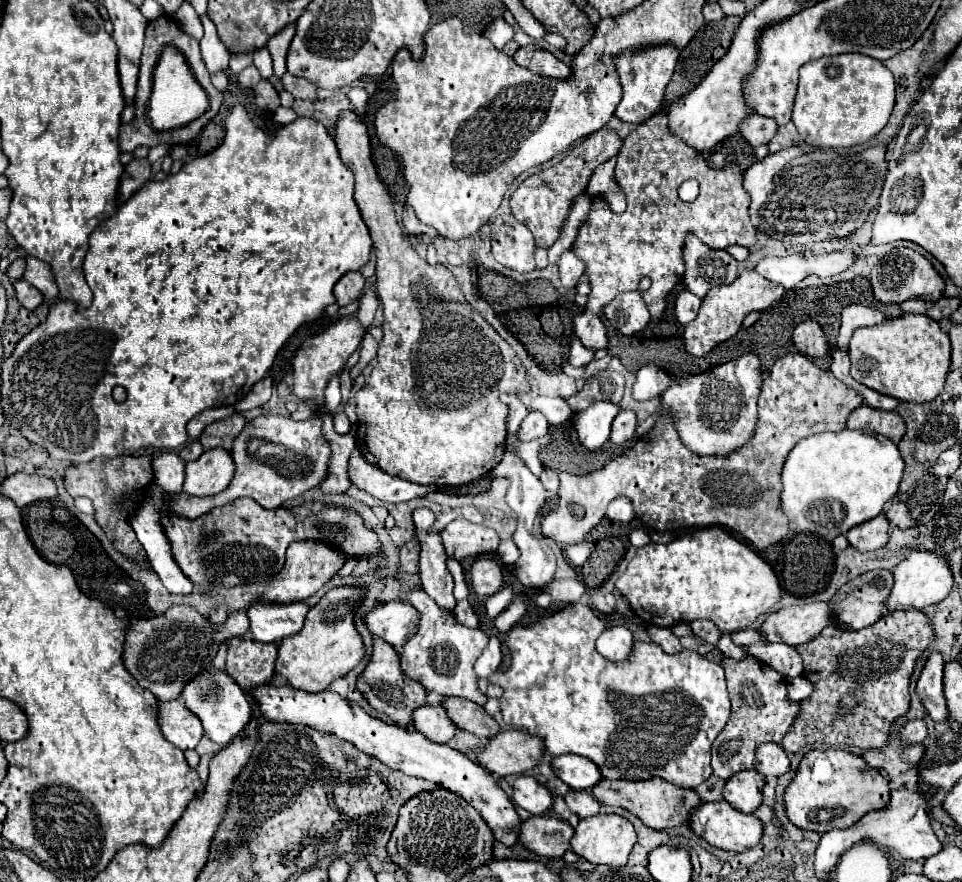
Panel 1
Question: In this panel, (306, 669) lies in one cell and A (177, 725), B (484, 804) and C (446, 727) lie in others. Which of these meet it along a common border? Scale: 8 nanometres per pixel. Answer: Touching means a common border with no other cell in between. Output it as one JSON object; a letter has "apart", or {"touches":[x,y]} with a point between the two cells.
{"A":"apart","B":{"touches":[307,691]},"C":"apart"}

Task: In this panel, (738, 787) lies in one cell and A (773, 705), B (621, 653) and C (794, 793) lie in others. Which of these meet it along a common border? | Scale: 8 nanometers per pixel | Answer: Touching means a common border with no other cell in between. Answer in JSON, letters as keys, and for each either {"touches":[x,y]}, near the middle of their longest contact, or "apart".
{"A":{"touches":[740,771]},"B":"apart","C":"apart"}

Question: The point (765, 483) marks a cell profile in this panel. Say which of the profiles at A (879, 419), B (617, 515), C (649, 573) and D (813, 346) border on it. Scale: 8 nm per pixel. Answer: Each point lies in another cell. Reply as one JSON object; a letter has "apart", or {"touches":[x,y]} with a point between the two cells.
{"A":{"touches":[852,411]},"B":{"touches":[617,497]},"C":{"touches":[730,532]},"D":{"touches":[804,355]}}

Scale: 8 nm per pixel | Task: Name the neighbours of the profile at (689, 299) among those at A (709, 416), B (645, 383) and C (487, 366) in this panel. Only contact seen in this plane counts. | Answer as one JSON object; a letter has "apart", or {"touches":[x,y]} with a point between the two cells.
{"A":"apart","B":"apart","C":"apart"}

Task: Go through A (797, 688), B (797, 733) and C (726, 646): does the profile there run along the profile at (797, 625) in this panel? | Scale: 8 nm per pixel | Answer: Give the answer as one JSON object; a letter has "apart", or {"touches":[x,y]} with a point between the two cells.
{"A":"apart","B":{"touches":[815,636]},"C":"apart"}

